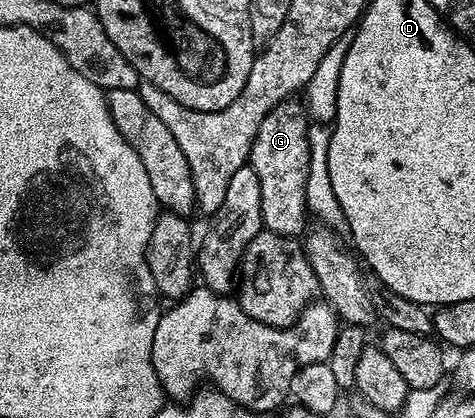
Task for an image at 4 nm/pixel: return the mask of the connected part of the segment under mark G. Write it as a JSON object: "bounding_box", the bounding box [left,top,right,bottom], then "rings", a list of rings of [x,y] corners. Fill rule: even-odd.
{"bounding_box":[248,98,309,238],"rings":[[[289,98],[284,103],[274,106],[274,110],[270,110],[270,114],[266,114],[266,118],[262,118],[262,126],[258,126],[258,134],[254,138],[252,149],[248,151],[248,164],[254,170],[260,187],[260,223],[267,231],[276,236],[296,238],[305,231],[304,212],[309,211],[306,202],[306,174],[309,166],[309,123],[303,103]]]}

